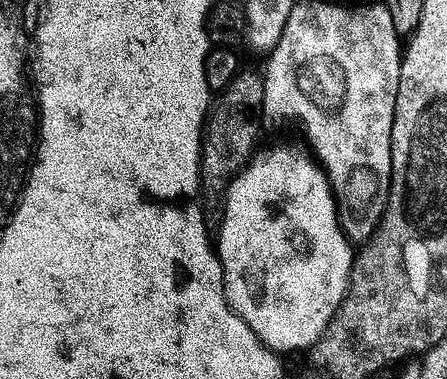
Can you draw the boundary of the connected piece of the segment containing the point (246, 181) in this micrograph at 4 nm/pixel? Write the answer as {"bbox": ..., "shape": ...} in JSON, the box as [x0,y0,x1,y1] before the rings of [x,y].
{"bbox":[218,145,354,355],"shape":[[[276,145],[273,149],[261,148],[257,152],[246,168],[232,179],[232,185],[228,188],[226,200],[223,202],[224,222],[220,225],[220,241],[218,237],[218,256],[224,269],[224,294],[228,305],[254,331],[254,335],[258,335],[260,342],[277,355],[300,353],[303,349],[312,351],[320,341],[323,341],[331,321],[339,312],[348,293],[354,264],[354,245],[345,233],[345,226],[338,212],[336,194],[332,191],[328,174],[318,164],[317,158],[307,148],[304,149],[299,149],[296,145]]]}

